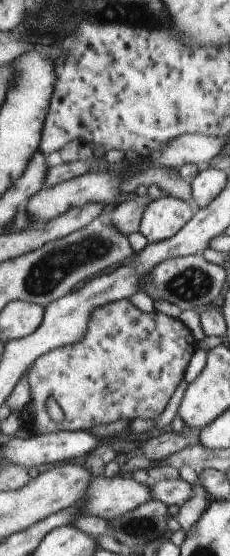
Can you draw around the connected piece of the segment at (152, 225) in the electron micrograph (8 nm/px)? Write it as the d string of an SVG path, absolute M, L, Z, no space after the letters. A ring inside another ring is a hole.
M176 197L150 201L143 210L137 232L148 243L160 242L176 234L192 216L190 206Z

